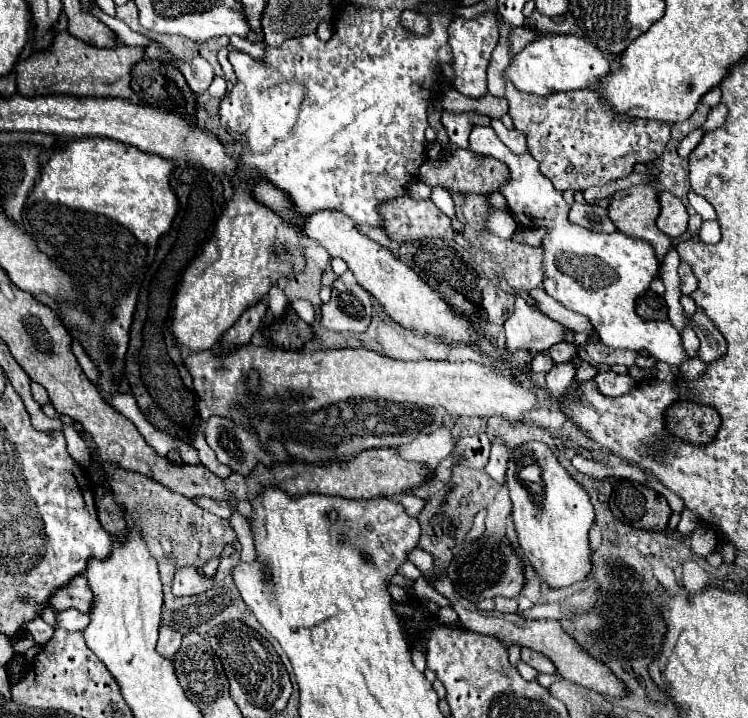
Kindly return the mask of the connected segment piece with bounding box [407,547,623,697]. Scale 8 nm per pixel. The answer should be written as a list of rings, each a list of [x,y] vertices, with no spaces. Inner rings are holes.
[[[415,547],[411,553],[407,553],[409,561],[421,571],[421,573],[433,573],[435,571],[435,579],[431,577],[431,587],[441,593],[443,597],[447,597],[451,601],[451,607],[457,611],[459,615],[459,623],[469,629],[469,631],[475,631],[475,633],[481,633],[481,635],[489,635],[489,637],[495,637],[499,639],[499,643],[503,643],[505,647],[511,647],[511,645],[519,645],[519,647],[531,647],[539,653],[543,653],[545,657],[549,657],[553,661],[553,665],[557,667],[559,675],[567,681],[573,681],[577,685],[583,685],[587,689],[595,689],[599,693],[605,693],[609,697],[621,697],[623,695],[623,683],[619,679],[615,679],[615,675],[599,661],[591,659],[583,649],[579,649],[579,645],[567,635],[563,633],[559,621],[549,621],[549,619],[525,619],[525,617],[519,617],[517,613],[499,613],[499,611],[481,611],[475,603],[463,599],[461,595],[455,595],[455,589],[451,585],[451,579],[447,577],[445,571],[441,571],[435,561],[433,561],[433,555]]]

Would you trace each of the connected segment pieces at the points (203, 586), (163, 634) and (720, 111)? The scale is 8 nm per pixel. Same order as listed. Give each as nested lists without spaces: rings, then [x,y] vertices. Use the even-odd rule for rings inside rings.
[[[185,567],[175,573],[171,591],[173,591],[173,597],[193,597],[211,589],[211,585],[213,585],[213,579],[199,575],[193,567]]]
[[[161,627],[159,629],[159,643],[157,643],[157,653],[159,655],[173,661],[175,653],[179,651],[179,645],[181,645],[181,635],[177,631],[173,631],[171,627]]]
[[[719,103],[717,107],[711,109],[711,113],[709,113],[709,117],[707,117],[707,121],[705,121],[705,125],[701,129],[705,133],[711,133],[711,131],[719,129],[725,123],[725,117],[727,117],[727,107],[723,103]]]

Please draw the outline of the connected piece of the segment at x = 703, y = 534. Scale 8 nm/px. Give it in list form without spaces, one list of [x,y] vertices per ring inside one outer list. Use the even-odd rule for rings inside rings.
[[[699,527],[691,533],[691,549],[693,553],[707,557],[717,547],[717,537],[709,527]]]

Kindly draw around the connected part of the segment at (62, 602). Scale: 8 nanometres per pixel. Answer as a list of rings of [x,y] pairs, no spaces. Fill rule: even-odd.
[[[83,575],[75,577],[67,587],[59,589],[55,593],[55,597],[51,597],[51,607],[57,611],[63,609],[79,609],[81,613],[89,613],[91,611],[91,593],[89,593],[89,585],[87,579]]]

